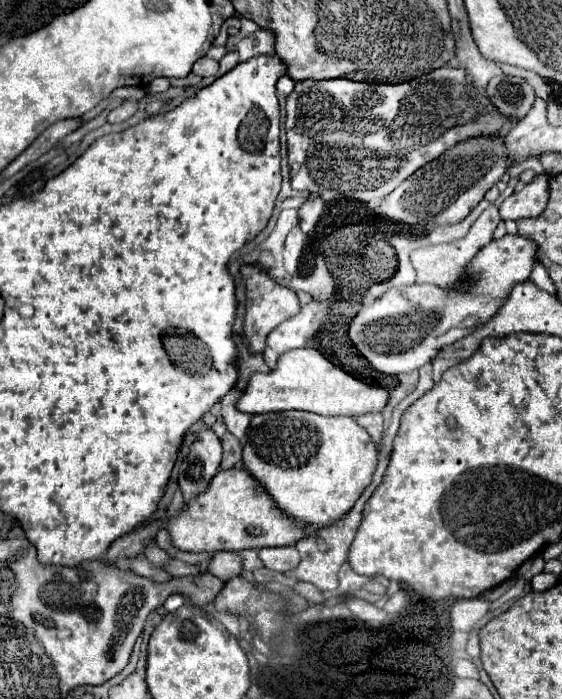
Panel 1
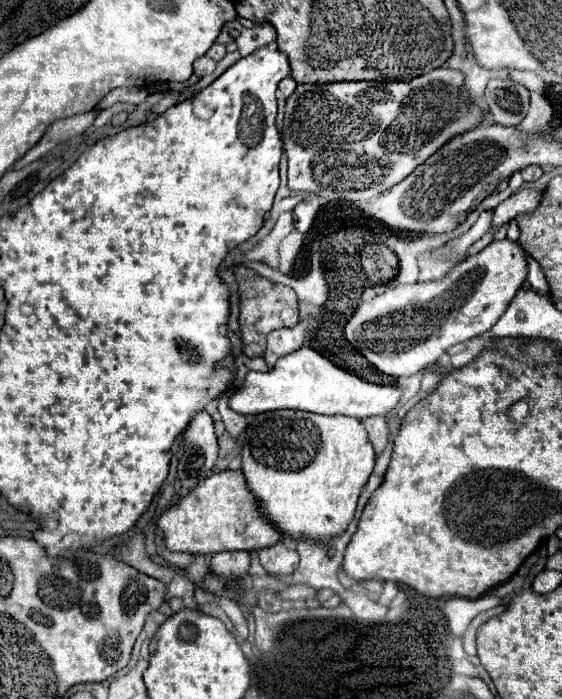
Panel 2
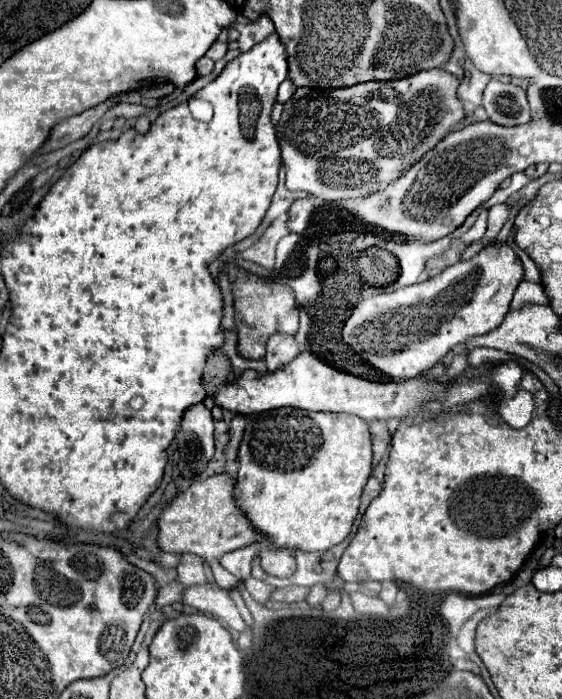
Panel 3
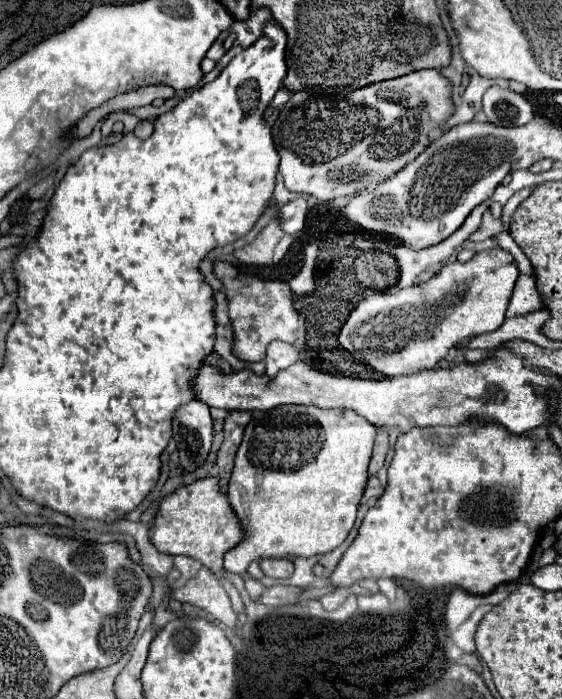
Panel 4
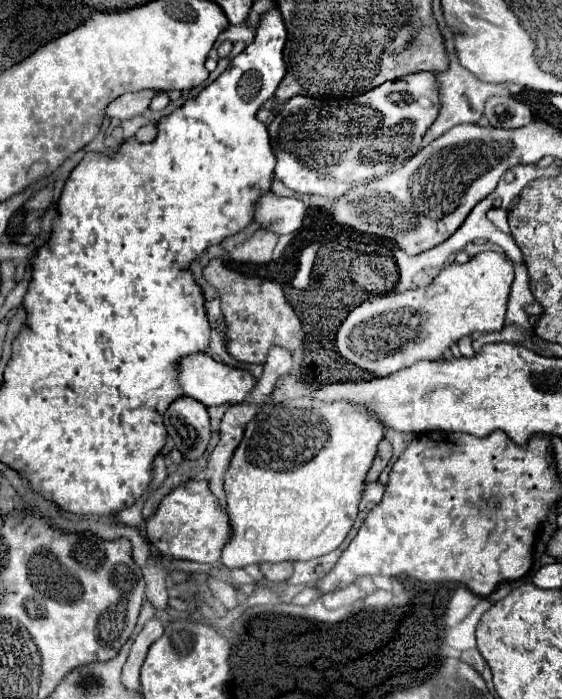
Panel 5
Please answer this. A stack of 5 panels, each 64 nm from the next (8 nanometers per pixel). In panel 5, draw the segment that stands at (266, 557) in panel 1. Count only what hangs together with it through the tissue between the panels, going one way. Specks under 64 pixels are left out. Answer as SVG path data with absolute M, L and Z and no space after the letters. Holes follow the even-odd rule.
M284 562L284 564L260 564L260 570L264 574L264 578L272 584L280 584L286 582L292 576L292 564Z

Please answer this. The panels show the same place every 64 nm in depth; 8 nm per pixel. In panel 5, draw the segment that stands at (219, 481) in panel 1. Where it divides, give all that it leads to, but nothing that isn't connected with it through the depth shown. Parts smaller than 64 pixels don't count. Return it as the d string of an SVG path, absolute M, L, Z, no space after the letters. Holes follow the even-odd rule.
M190 480L176 486L168 496L164 496L156 514L146 524L148 540L164 558L208 562L208 564L220 560L220 552L228 542L230 532L232 530L228 514L216 508L216 498L208 490L206 480Z

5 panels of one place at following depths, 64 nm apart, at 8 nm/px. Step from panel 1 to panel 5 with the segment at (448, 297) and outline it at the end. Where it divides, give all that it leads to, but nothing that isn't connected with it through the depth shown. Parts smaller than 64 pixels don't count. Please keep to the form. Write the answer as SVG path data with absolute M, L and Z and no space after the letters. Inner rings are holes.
M482 252L466 264L450 264L426 288L390 292L362 302L340 324L334 350L340 358L376 378L390 376L418 360L440 360L450 344L462 336L496 332L504 326L506 296L512 280L512 262L502 252Z

